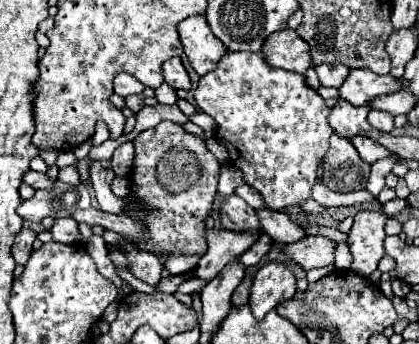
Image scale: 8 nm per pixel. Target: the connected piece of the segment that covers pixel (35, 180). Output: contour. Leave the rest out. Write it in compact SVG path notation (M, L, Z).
M26 171L24 173L24 183L32 185L34 189L50 189L56 181L50 179L46 173L36 173L36 171Z

